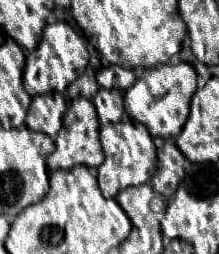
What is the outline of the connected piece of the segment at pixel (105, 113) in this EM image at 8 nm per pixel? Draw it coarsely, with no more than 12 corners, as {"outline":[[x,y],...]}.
{"outline":[[99,88],[93,104],[101,124],[119,122],[123,92]]}

